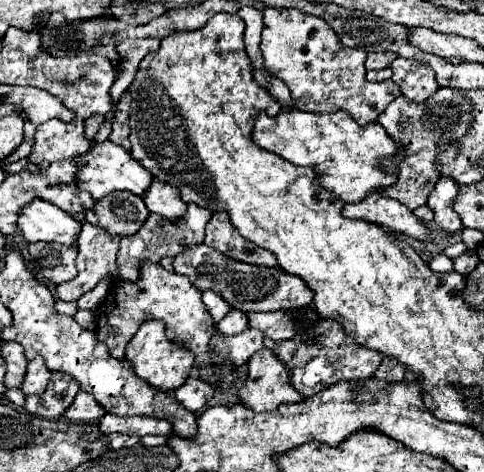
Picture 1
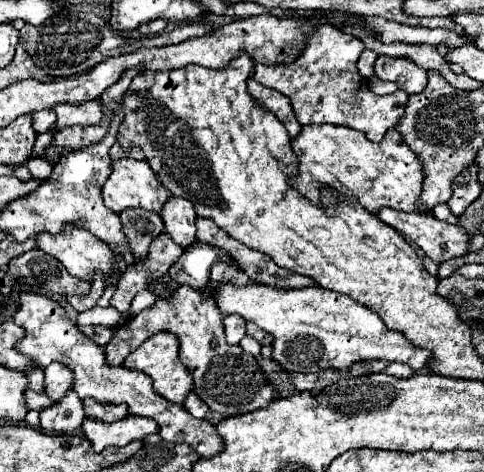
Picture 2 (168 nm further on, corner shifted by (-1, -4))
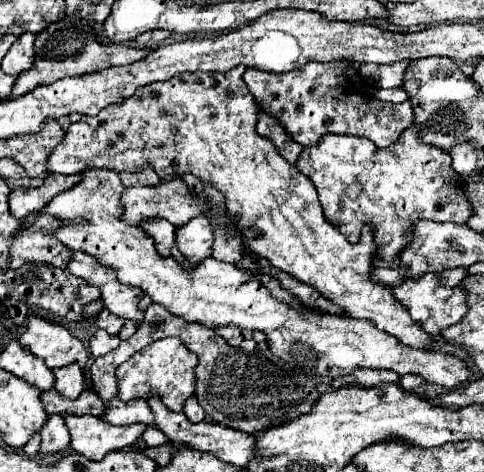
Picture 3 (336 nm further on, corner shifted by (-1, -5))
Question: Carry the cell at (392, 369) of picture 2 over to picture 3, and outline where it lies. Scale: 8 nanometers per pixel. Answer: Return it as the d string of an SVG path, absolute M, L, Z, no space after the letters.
M402 375L400 385L402 385L406 391L416 391L418 387L424 385L424 379L418 377L418 375Z

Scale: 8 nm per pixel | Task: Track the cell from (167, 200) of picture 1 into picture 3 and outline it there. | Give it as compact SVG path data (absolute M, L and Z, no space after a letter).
M194 217L190 223L176 231L176 247L186 257L186 261L196 267L202 259L210 257L214 243L214 229L206 217Z

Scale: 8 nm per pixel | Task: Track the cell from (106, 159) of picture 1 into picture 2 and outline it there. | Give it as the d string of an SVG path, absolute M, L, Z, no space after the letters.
M120 158L120 160L112 160L112 172L110 178L104 182L102 186L102 198L106 202L106 206L114 212L126 210L126 208L144 208L150 212L160 212L164 202L172 196L162 182L156 180L152 168L148 166L146 160L134 160L134 158Z

